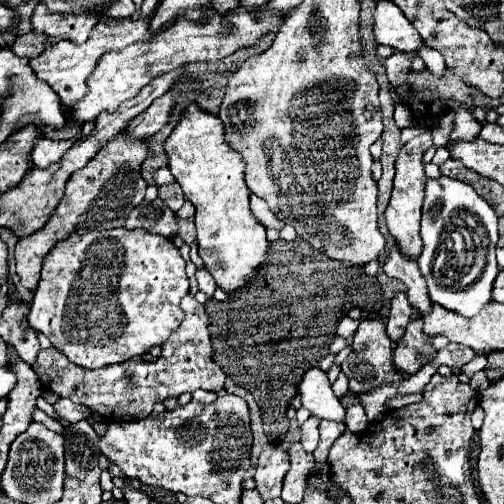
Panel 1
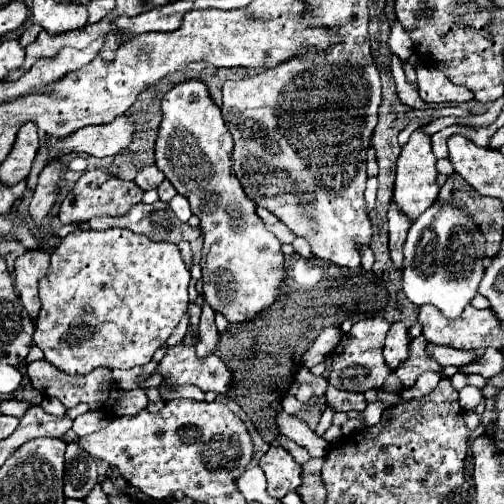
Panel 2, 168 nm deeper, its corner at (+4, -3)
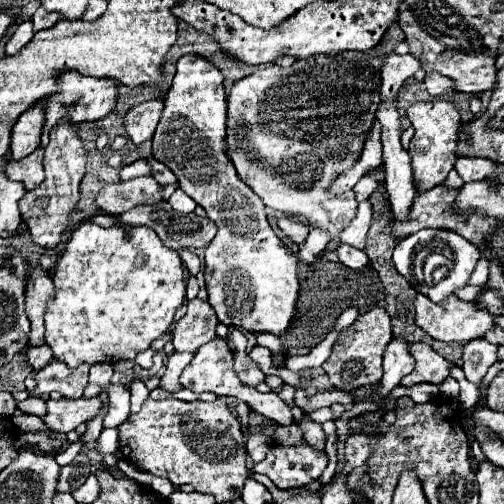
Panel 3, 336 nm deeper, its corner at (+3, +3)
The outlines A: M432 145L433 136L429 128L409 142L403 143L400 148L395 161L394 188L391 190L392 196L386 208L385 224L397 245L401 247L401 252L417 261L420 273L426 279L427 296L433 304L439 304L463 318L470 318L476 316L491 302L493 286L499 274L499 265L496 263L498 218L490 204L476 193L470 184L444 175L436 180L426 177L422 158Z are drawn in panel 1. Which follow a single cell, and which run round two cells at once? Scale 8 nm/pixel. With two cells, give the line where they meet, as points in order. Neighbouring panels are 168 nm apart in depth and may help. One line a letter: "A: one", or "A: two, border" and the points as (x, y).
A: two, border (429, 179), (424, 186), (418, 232), (421, 240), (421, 251), (418, 254), (417, 260)

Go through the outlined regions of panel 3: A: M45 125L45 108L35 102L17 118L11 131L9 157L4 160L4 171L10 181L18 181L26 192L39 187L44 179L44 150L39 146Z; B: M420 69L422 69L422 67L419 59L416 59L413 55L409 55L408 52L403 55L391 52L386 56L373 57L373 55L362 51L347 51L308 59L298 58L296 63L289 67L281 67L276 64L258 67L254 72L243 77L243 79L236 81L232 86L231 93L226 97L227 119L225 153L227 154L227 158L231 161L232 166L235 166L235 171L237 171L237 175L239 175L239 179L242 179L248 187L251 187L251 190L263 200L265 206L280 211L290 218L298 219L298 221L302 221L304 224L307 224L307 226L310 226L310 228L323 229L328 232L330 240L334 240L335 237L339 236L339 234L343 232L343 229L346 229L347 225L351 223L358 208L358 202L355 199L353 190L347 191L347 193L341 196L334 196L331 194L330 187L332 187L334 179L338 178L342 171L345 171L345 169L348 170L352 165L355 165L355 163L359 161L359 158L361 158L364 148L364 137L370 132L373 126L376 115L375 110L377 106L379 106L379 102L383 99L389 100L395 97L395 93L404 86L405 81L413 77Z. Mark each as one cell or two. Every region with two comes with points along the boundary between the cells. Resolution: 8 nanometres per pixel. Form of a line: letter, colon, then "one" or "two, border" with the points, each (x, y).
A: two, border (39, 146), (21, 158), (9, 157)
B: two, border (385, 56), (381, 61), (379, 69), (379, 92), (382, 99)

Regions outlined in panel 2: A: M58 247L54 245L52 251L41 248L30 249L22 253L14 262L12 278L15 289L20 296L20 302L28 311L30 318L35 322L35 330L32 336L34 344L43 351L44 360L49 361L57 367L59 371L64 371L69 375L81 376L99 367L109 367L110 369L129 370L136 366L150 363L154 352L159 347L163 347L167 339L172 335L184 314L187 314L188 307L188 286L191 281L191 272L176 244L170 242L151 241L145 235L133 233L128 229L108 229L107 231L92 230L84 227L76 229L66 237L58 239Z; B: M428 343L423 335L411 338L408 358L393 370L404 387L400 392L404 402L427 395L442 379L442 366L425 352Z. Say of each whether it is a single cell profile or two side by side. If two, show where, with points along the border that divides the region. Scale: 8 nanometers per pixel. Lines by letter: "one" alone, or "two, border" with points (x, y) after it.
A: two, border (51, 251), (46, 272), (38, 280), (40, 306), (35, 320)
B: two, border (440, 371), (431, 370), (424, 372), (411, 386), (404, 389)

